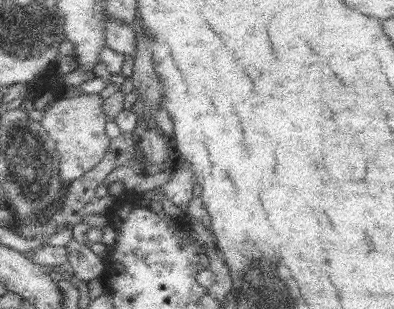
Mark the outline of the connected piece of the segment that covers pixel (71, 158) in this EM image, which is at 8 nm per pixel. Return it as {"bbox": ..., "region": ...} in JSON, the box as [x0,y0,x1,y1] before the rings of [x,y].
{"bbox":[38,94,109,188],"region":[[[61,94],[56,96],[56,102],[48,106],[38,122],[44,133],[54,141],[54,151],[58,153],[58,177],[64,188],[88,170],[94,168],[102,160],[109,144],[109,138],[104,133],[106,113],[102,111],[103,99],[100,95],[83,94],[70,98]]]}

